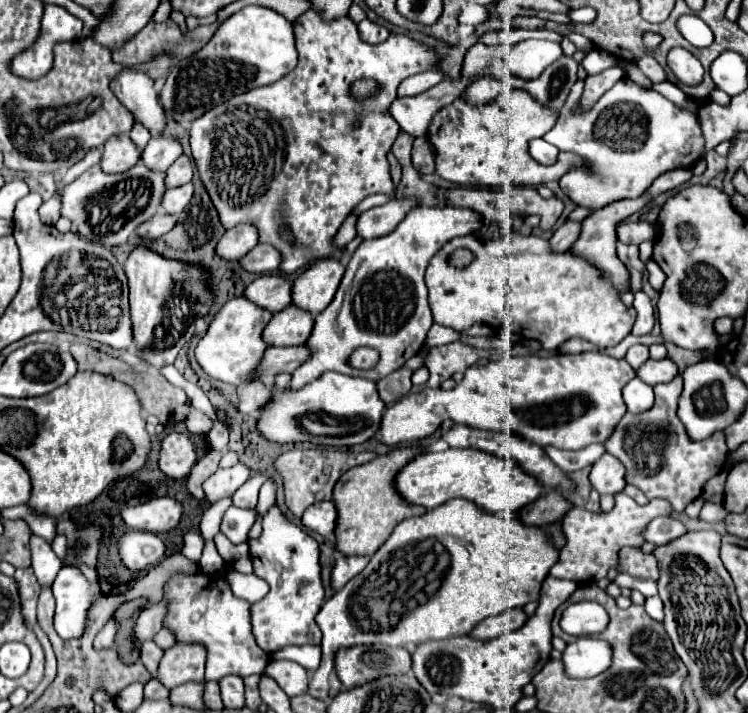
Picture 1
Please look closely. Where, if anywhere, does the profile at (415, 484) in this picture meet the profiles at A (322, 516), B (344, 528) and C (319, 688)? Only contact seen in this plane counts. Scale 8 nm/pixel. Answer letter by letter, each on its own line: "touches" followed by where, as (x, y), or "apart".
A: apart
B: touches (396, 491)
C: touches (473, 503)

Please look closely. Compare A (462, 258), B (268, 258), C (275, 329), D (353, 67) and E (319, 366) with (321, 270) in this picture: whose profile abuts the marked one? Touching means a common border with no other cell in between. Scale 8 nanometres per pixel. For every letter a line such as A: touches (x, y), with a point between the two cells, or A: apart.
A: apart
B: apart
C: touches (302, 309)
D: touches (316, 259)
E: touches (334, 294)

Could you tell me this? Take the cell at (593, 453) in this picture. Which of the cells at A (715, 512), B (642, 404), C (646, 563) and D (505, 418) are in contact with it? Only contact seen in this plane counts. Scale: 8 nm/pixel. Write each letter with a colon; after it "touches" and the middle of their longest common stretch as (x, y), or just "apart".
A: apart
B: apart
C: apart
D: touches (570, 449)

